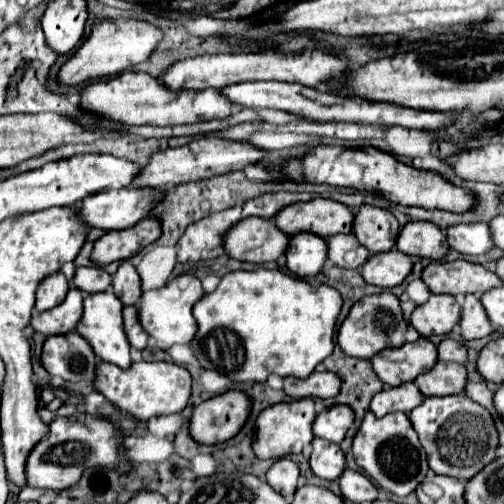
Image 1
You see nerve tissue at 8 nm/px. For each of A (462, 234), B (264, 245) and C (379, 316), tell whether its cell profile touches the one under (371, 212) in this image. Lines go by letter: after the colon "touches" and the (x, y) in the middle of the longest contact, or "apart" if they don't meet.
A: apart
B: apart
C: apart

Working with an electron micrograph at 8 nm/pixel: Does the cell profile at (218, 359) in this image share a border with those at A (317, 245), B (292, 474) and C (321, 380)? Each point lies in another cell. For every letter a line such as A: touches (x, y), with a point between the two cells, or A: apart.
A: touches (296, 276)
B: apart
C: touches (297, 377)

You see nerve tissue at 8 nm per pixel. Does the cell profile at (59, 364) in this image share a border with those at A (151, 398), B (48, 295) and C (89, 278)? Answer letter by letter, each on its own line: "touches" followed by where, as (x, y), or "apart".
A: touches (96, 371)
B: apart
C: apart

